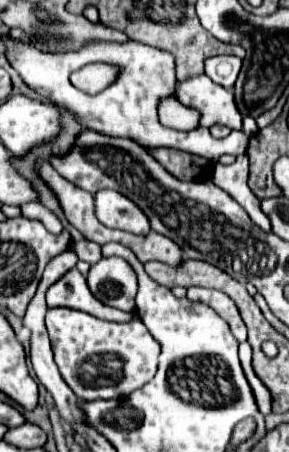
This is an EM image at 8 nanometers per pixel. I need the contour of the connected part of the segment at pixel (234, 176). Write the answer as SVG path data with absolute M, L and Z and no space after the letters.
M237 156L235 164L213 164L213 174L211 174L211 182L215 182L219 188L223 188L225 192L229 192L231 198L235 198L249 214L249 218L265 232L271 230L269 218L265 216L265 212L261 212L261 200L251 192L251 188L247 186L247 174L249 174L249 162L247 156Z

